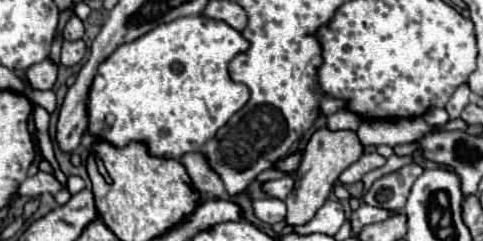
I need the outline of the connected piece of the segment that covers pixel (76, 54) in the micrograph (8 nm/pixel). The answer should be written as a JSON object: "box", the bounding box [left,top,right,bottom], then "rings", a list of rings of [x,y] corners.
{"box":[61,40,85,68],"rings":[[[75,40],[75,42],[63,42],[61,48],[61,64],[71,68],[75,64],[79,64],[85,56],[85,42],[83,40]]]}

